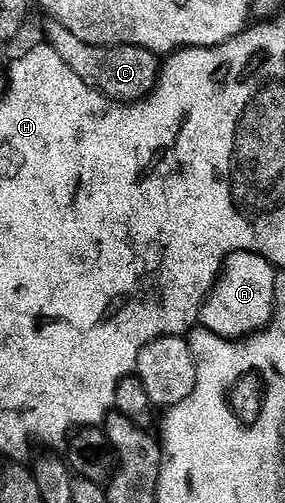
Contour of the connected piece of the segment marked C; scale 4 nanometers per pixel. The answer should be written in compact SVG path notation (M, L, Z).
M47 21L45 41L54 50L58 58L70 67L86 86L98 90L107 100L114 100L117 104L134 104L137 100L149 96L156 88L156 81L160 78L162 60L159 55L138 46L120 44L117 47L98 47L74 38L60 23Z

